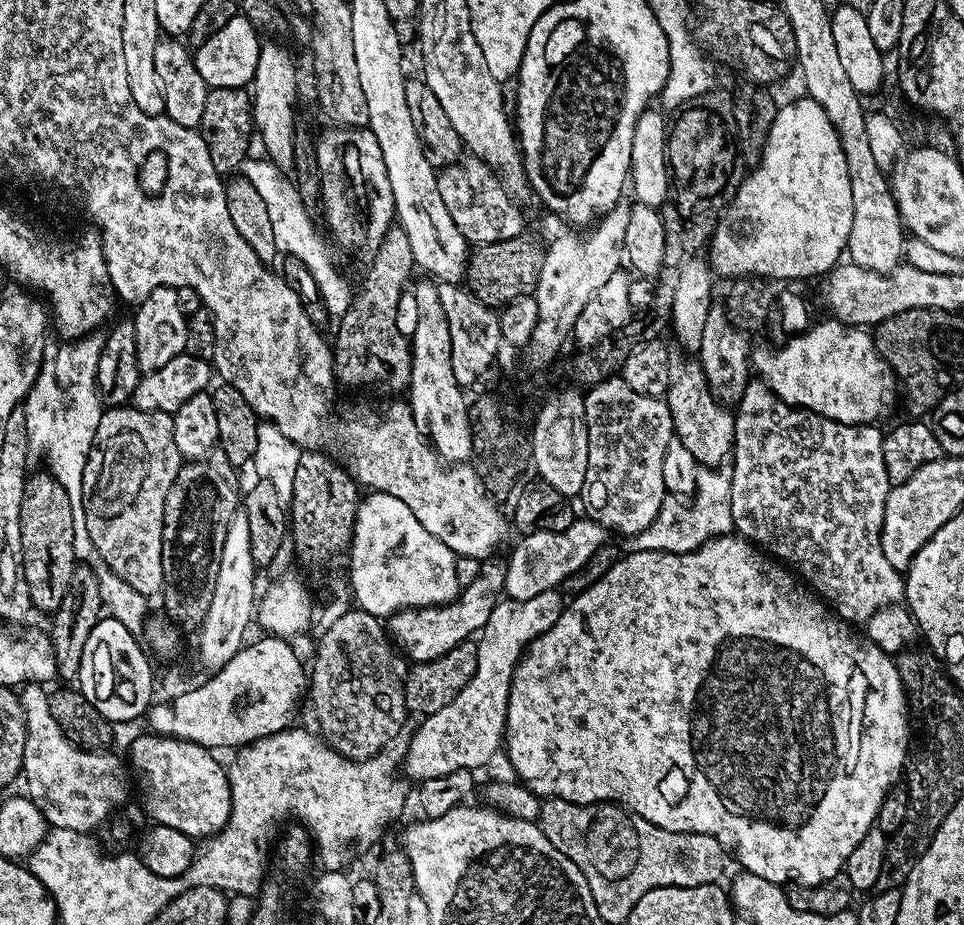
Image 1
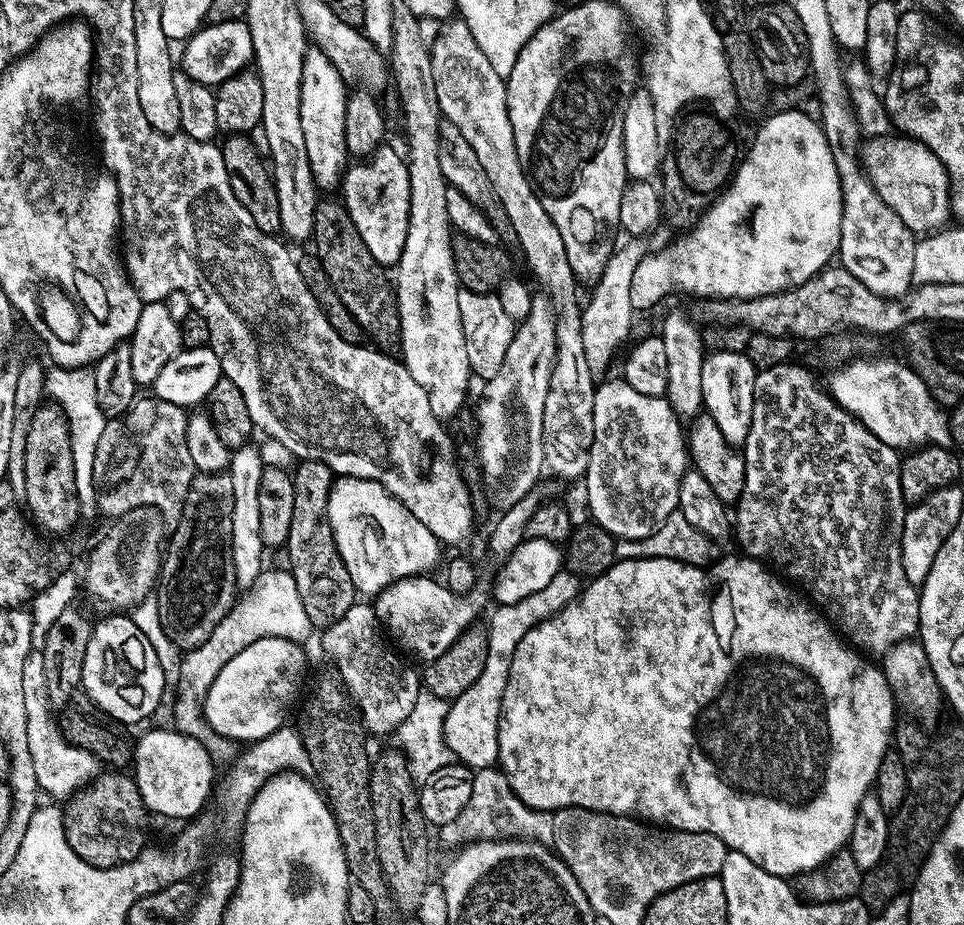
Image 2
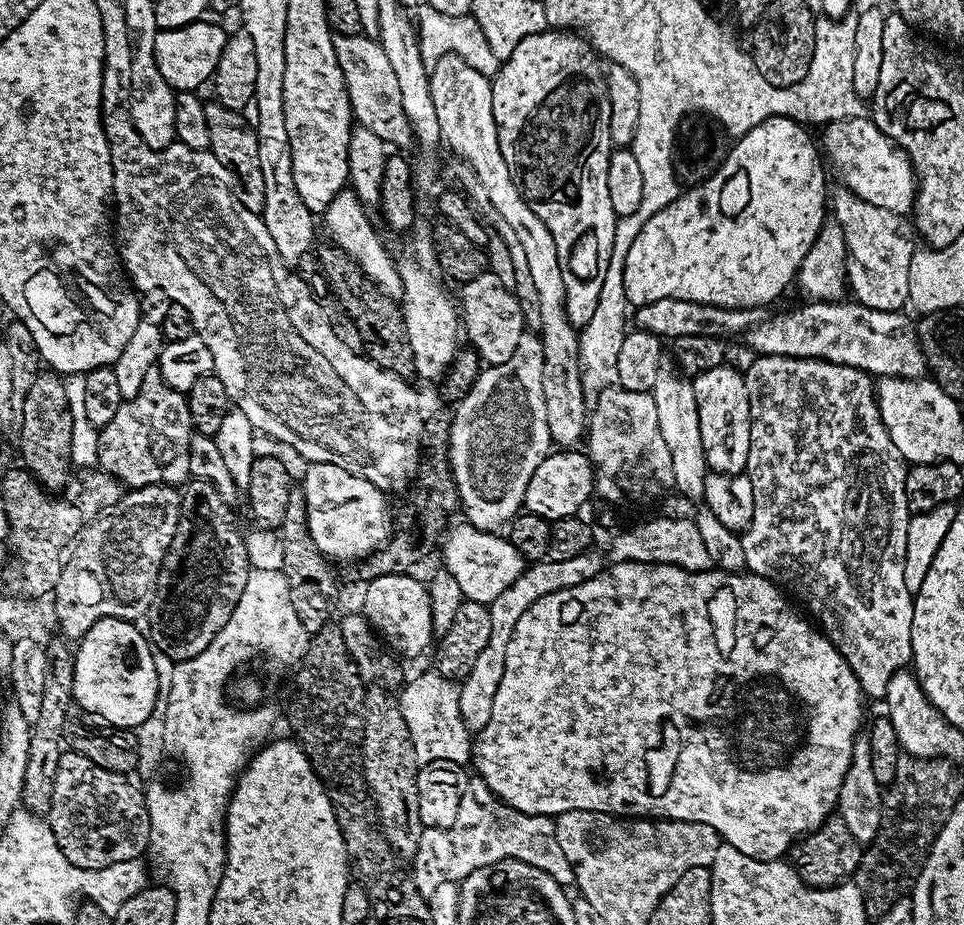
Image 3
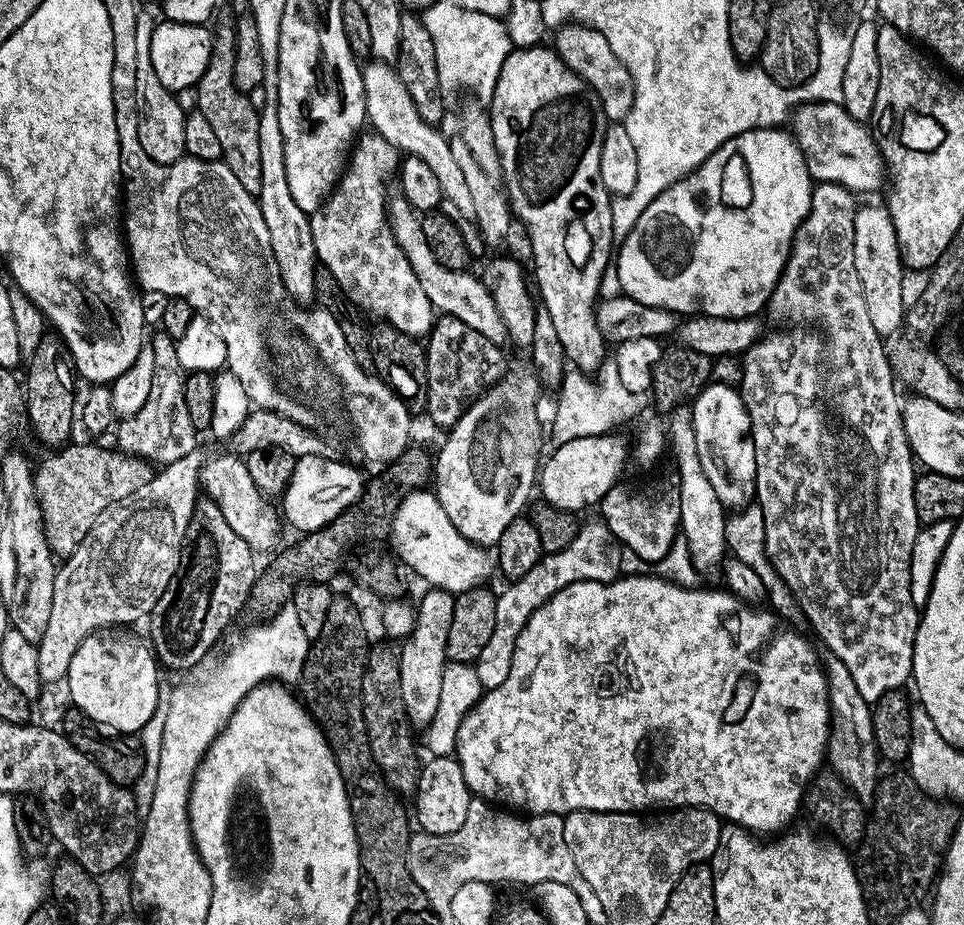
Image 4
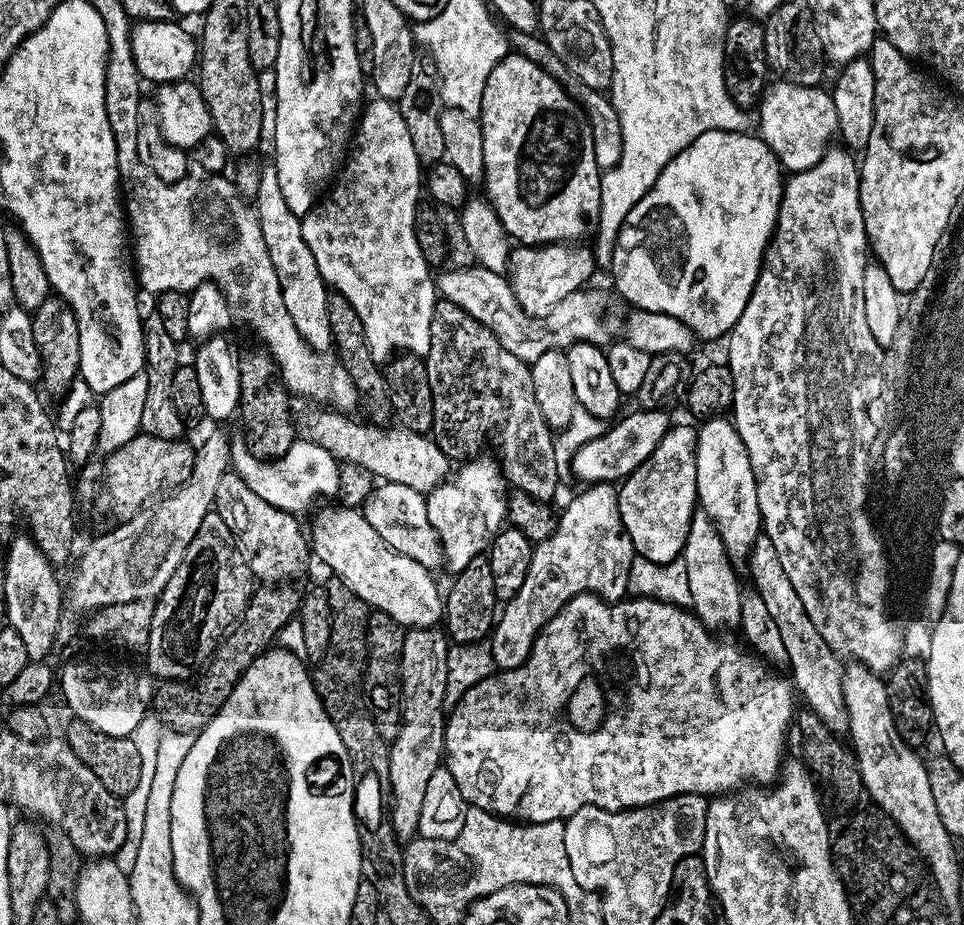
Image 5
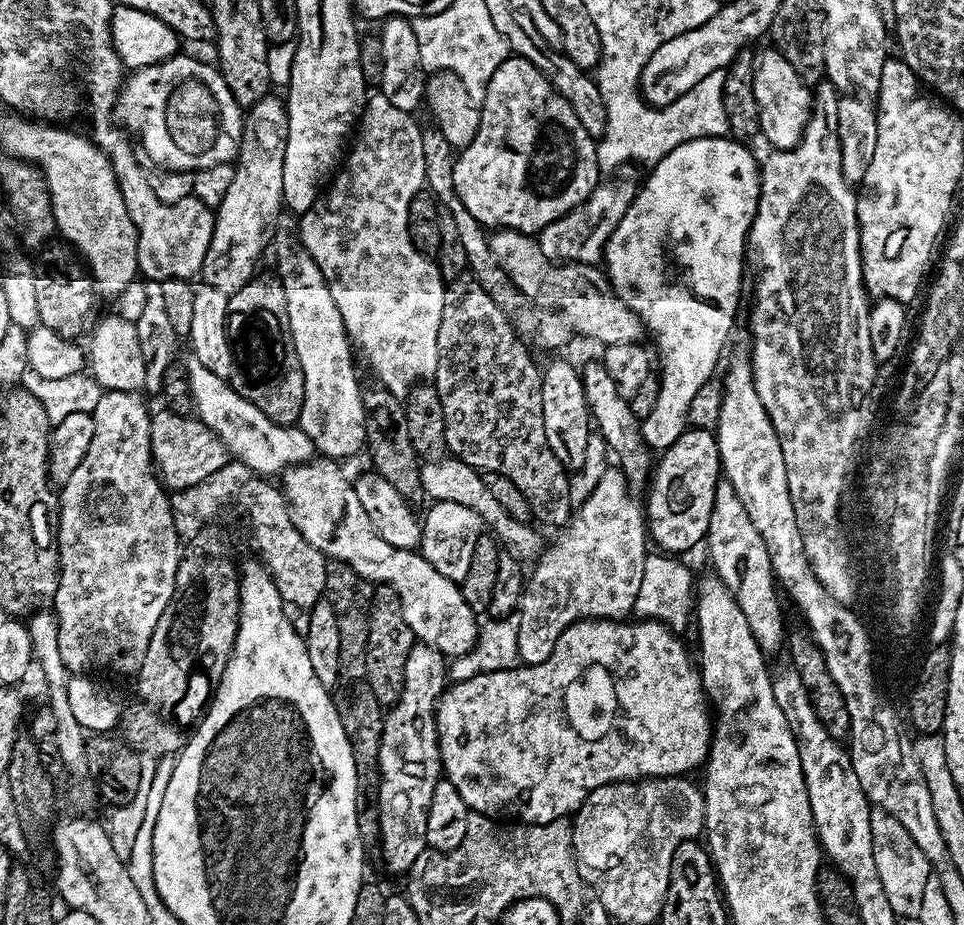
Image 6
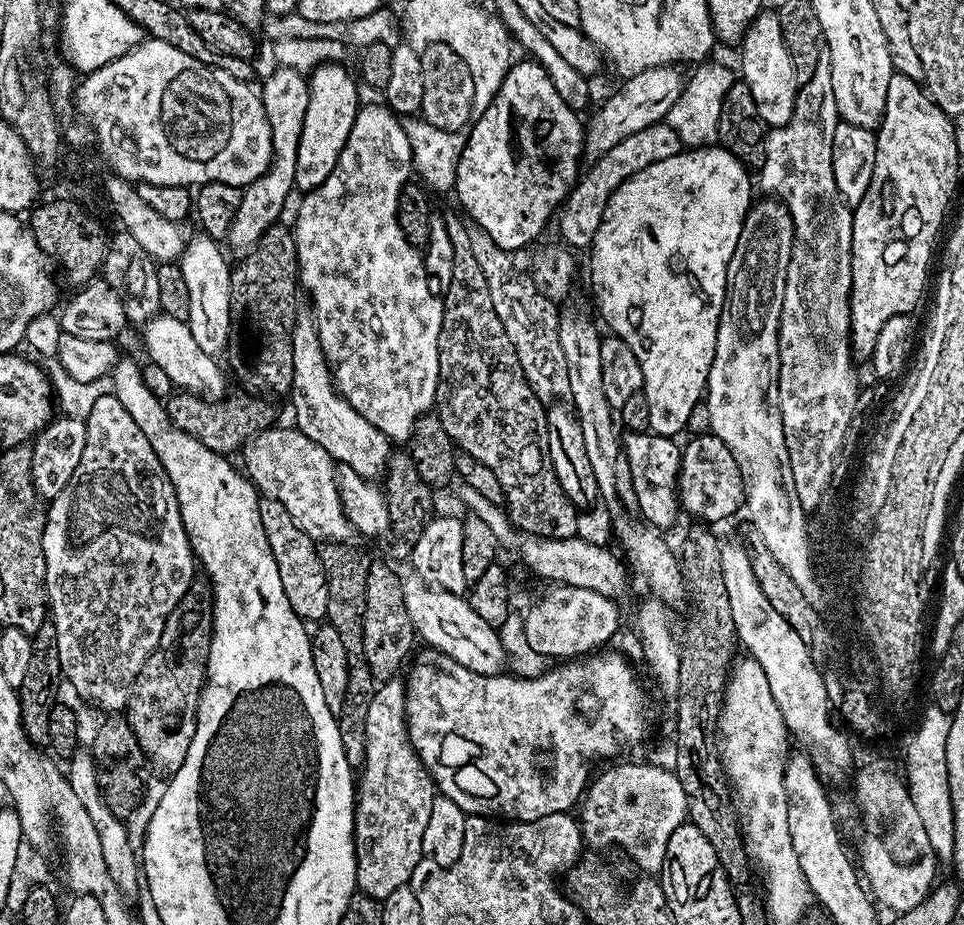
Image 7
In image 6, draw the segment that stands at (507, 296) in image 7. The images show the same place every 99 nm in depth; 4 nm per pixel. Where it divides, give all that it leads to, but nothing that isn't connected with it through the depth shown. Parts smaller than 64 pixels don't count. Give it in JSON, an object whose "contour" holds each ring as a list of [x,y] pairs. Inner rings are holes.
{"contour":[[[435,126],[425,127],[422,130],[422,134],[422,154],[426,167],[425,185],[435,196],[437,203],[446,210],[450,210],[450,214],[454,214],[454,222],[458,225],[458,239],[462,241],[462,247],[466,250],[471,275],[496,301],[503,301],[503,296],[508,291],[512,292],[514,287],[511,278],[507,276],[506,270],[499,265],[499,262],[495,260],[494,254],[491,253],[489,233],[486,231],[485,225],[478,223],[474,218],[474,214],[470,214],[470,210],[466,210],[466,206],[462,206],[462,202],[454,190],[453,166],[456,157],[455,151]]]}

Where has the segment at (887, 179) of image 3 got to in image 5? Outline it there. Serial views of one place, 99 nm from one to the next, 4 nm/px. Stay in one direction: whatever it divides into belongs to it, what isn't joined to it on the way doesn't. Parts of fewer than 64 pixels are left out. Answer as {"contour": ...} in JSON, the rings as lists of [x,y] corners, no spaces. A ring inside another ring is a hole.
{"contour":[[[776,83],[767,89],[759,105],[758,132],[789,173],[805,172],[824,157],[824,153],[828,151],[837,135],[839,122],[832,94],[828,90],[823,92],[823,87],[820,86],[807,88],[801,84]]]}

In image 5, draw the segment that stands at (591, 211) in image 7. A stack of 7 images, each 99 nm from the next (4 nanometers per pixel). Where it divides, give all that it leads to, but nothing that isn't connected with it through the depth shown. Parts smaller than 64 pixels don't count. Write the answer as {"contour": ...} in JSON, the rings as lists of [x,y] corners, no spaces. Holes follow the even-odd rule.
{"contour":[[[518,246],[511,251],[506,275],[529,316],[544,316],[560,299],[589,283],[592,272],[597,271],[596,258],[591,247],[580,247],[584,246]]]}

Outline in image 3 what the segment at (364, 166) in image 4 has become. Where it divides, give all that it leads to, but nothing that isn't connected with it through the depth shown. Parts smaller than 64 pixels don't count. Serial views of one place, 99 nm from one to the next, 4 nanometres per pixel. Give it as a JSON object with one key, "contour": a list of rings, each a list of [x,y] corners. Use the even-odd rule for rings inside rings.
{"contour":[[[343,190],[333,198],[330,206],[323,212],[322,221],[328,227],[327,239],[336,247],[341,248],[346,254],[350,254],[350,258],[354,258],[358,262],[358,266],[362,266],[362,270],[371,280],[378,285],[379,288],[393,298],[400,298],[404,295],[404,287],[402,286],[402,278],[397,261],[392,261],[392,256],[388,253],[388,248],[384,245],[382,237],[376,233],[376,228],[372,225],[369,209],[356,197],[352,190]]]}

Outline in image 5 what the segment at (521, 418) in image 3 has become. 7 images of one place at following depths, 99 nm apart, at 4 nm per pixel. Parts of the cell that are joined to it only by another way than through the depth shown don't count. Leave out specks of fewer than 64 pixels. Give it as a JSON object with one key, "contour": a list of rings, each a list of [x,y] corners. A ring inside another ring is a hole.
{"contour":[[[472,458],[454,475],[427,493],[430,524],[444,547],[444,564],[458,573],[478,555],[487,553],[496,533],[505,527],[510,499],[510,484],[502,475],[502,468],[495,459]]]}

